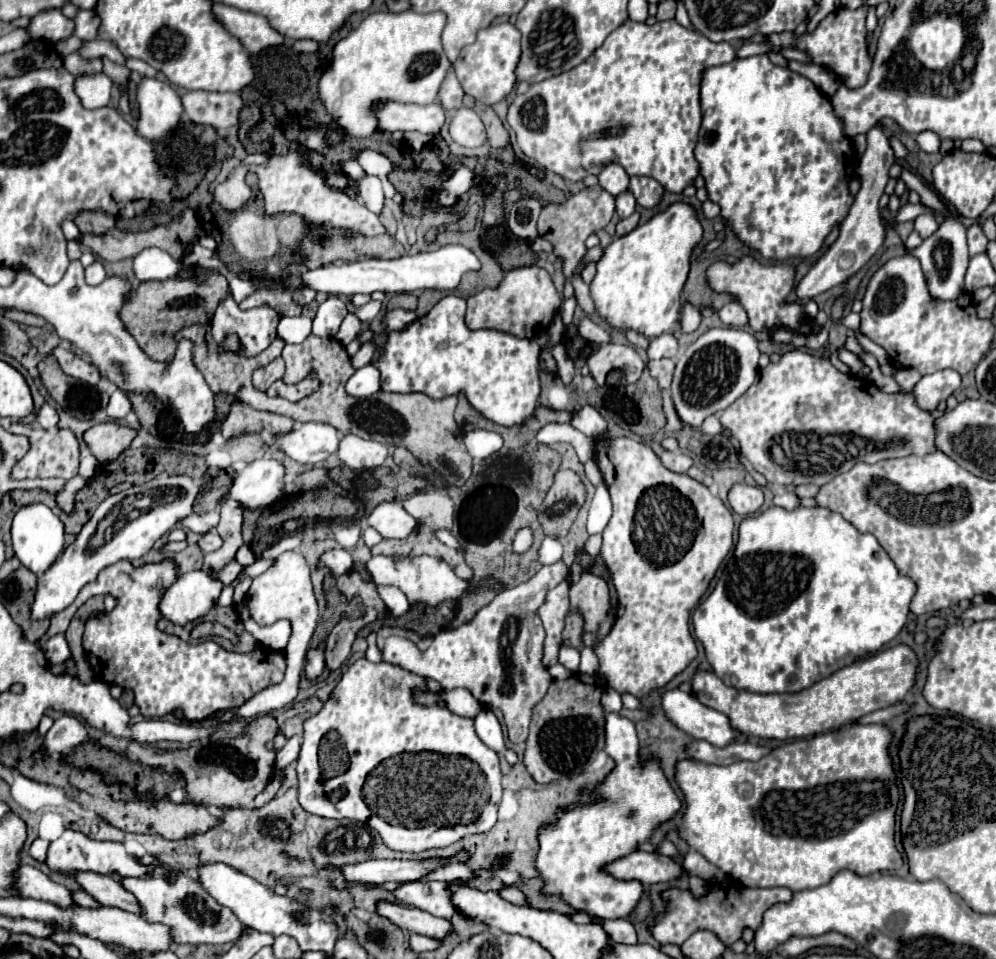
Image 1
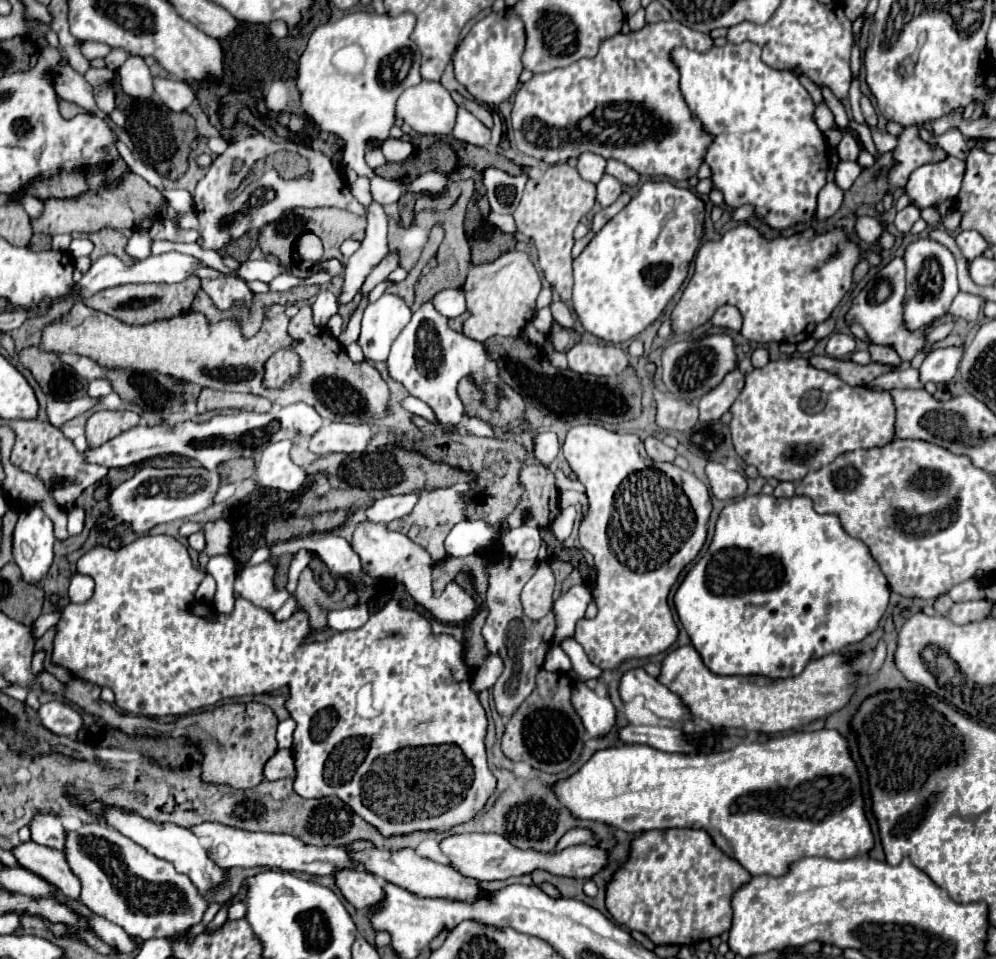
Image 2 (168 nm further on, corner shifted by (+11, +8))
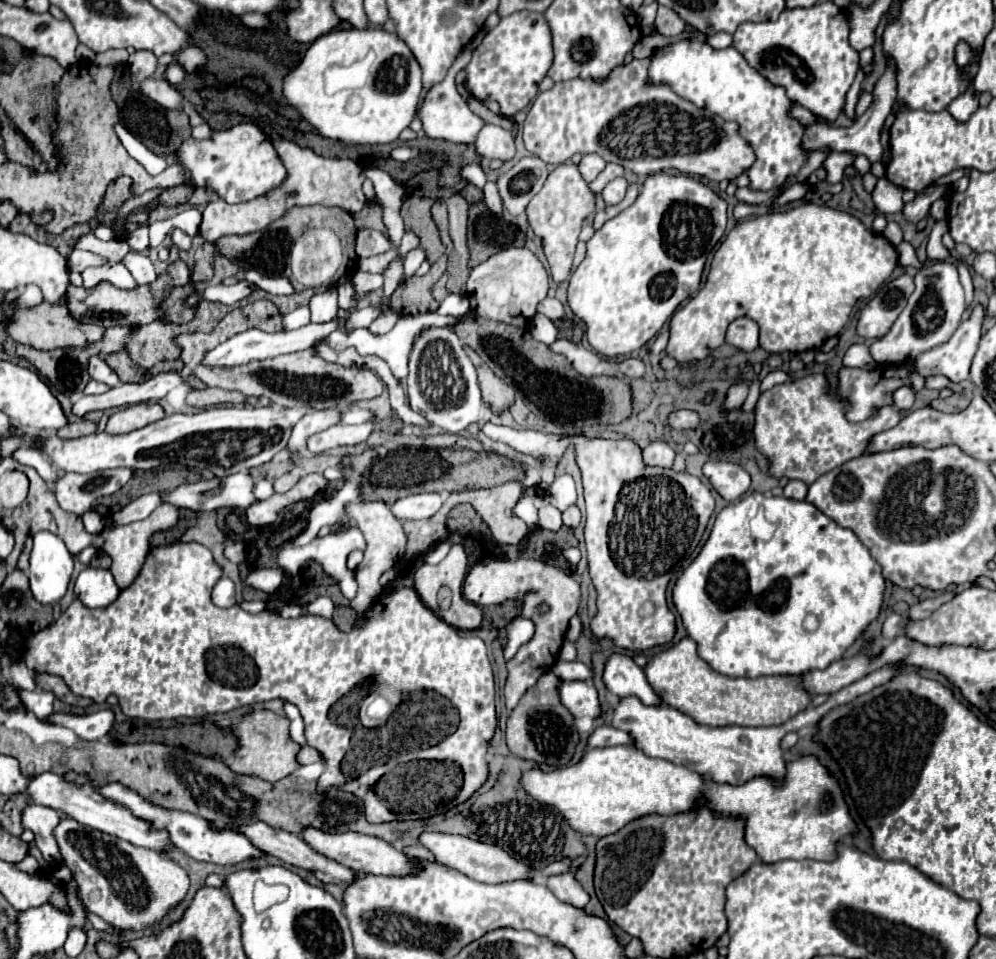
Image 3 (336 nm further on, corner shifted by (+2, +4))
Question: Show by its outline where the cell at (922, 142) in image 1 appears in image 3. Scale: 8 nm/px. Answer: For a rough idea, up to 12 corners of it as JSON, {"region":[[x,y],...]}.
{"region":[[968,88],[948,112],[966,122],[978,108],[978,92]]}

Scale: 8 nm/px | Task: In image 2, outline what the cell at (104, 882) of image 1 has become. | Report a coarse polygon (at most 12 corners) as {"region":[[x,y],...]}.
{"region":[[23,842],[11,850],[23,868],[79,898],[81,884],[63,852]]}

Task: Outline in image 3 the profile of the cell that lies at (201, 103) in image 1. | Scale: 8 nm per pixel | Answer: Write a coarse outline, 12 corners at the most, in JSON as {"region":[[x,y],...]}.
{"region":[[148,78],[142,92],[164,108],[182,108],[184,96],[168,82]]}

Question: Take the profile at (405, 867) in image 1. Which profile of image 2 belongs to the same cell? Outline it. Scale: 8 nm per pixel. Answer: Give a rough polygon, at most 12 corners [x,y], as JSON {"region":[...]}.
{"region":[[217,822],[189,828],[211,838],[221,868],[269,866],[333,874],[353,868],[345,848],[319,850],[289,834]]}

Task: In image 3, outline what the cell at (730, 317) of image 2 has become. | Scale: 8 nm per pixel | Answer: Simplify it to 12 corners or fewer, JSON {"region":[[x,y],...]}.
{"region":[[736,318],[726,342],[740,350],[758,346],[758,324]]}

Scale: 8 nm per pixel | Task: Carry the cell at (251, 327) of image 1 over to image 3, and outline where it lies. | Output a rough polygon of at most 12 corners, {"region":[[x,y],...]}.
{"region":[[272,140],[284,182],[248,202],[208,202],[200,236],[262,230],[296,206],[368,204],[354,160]]}

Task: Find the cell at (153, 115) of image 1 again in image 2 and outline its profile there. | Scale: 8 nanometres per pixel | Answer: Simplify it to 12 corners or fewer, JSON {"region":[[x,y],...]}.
{"region":[[141,56],[119,68],[121,86],[133,98],[153,94],[153,78]]}

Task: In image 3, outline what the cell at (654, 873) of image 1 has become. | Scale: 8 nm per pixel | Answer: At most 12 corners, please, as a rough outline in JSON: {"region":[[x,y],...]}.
{"region":[[424,832],[440,864],[486,884],[564,874],[570,858],[536,870],[496,844]]}

